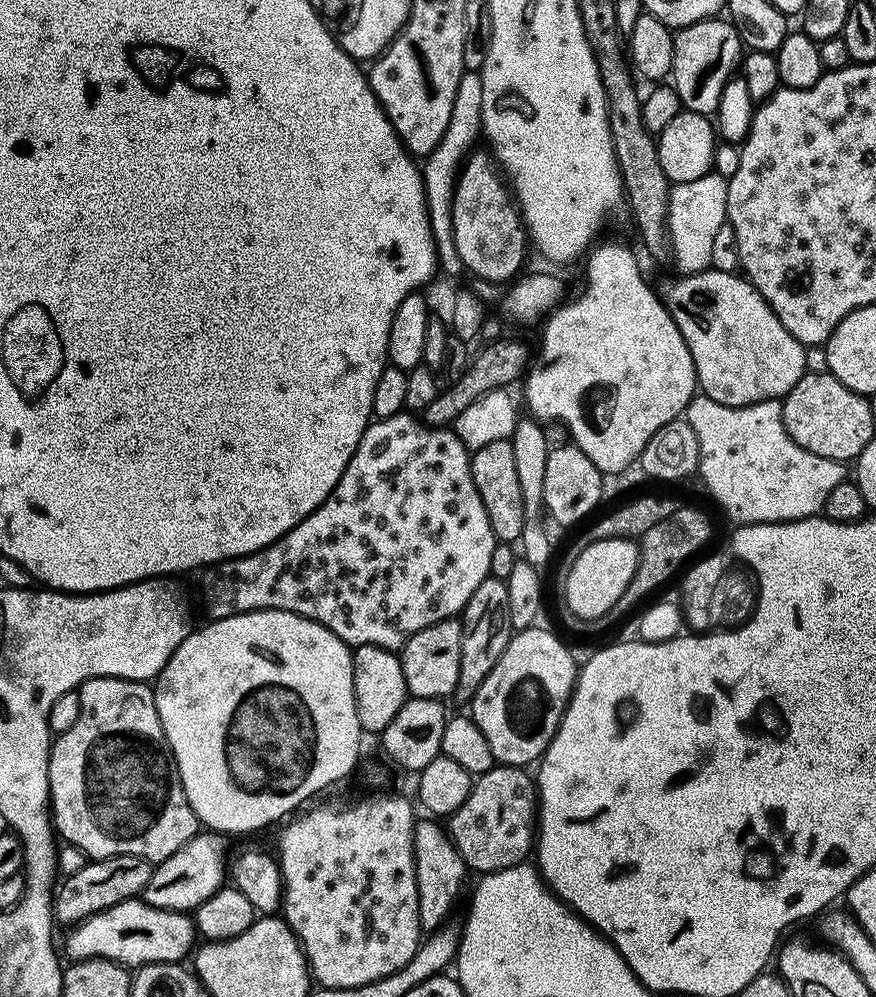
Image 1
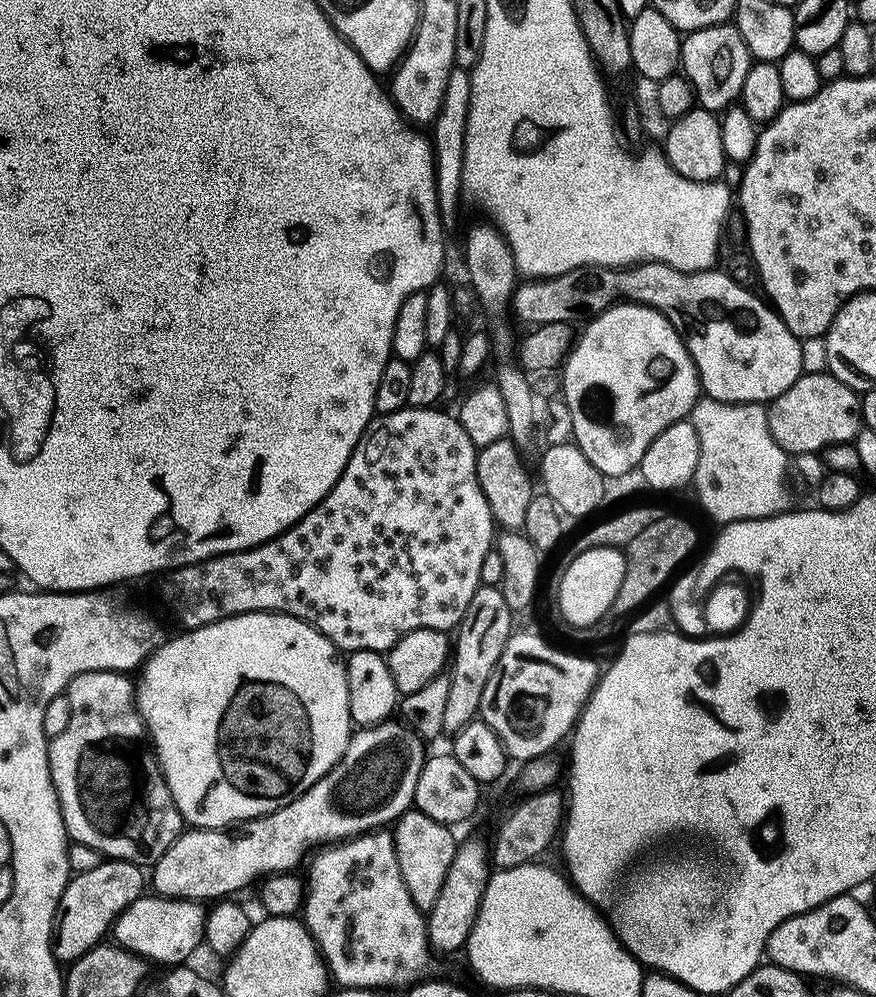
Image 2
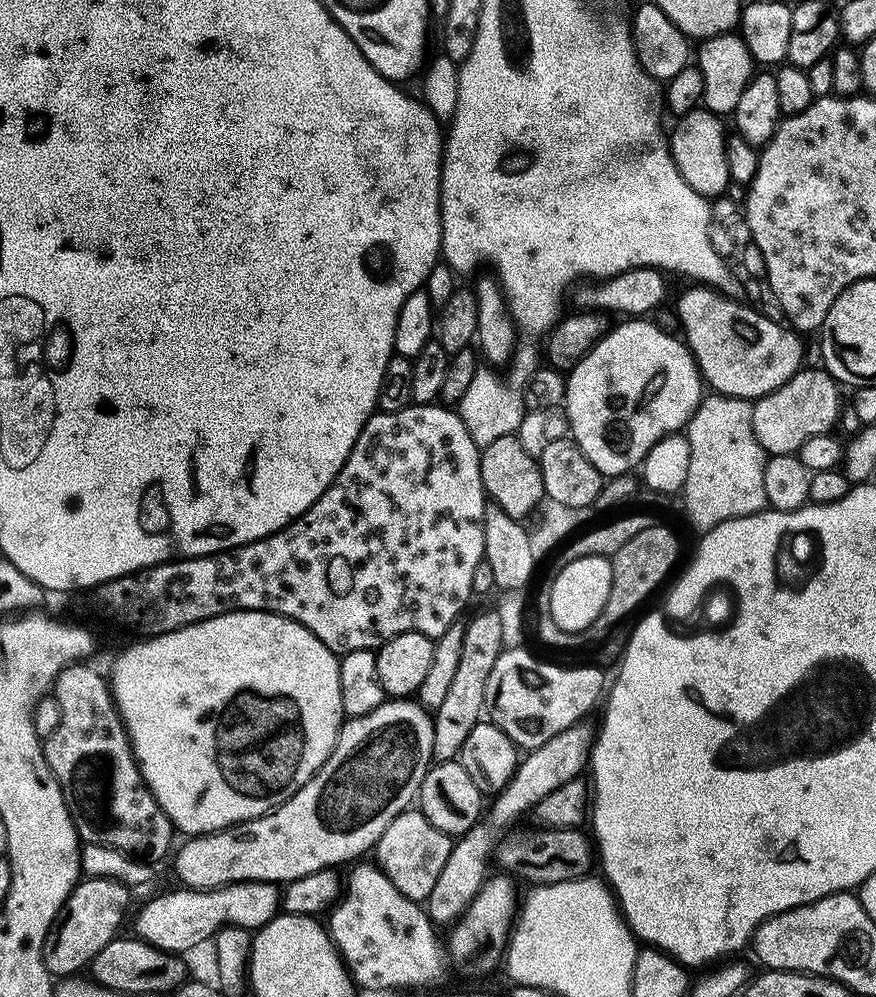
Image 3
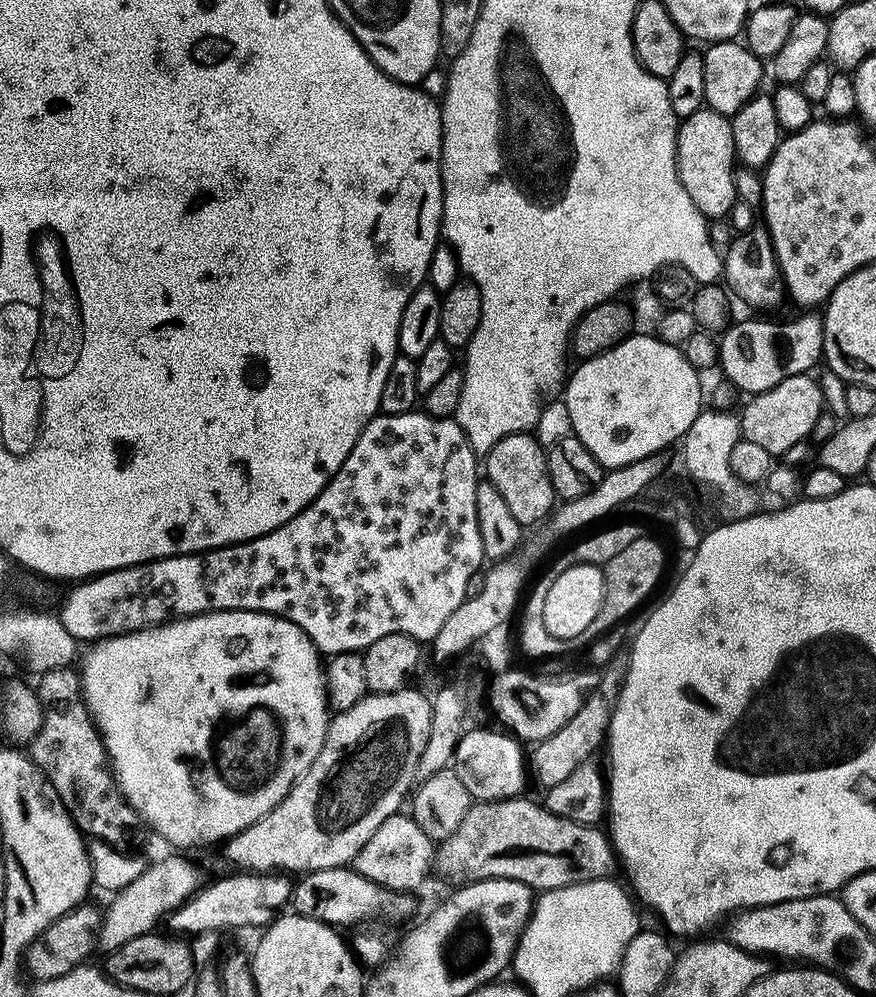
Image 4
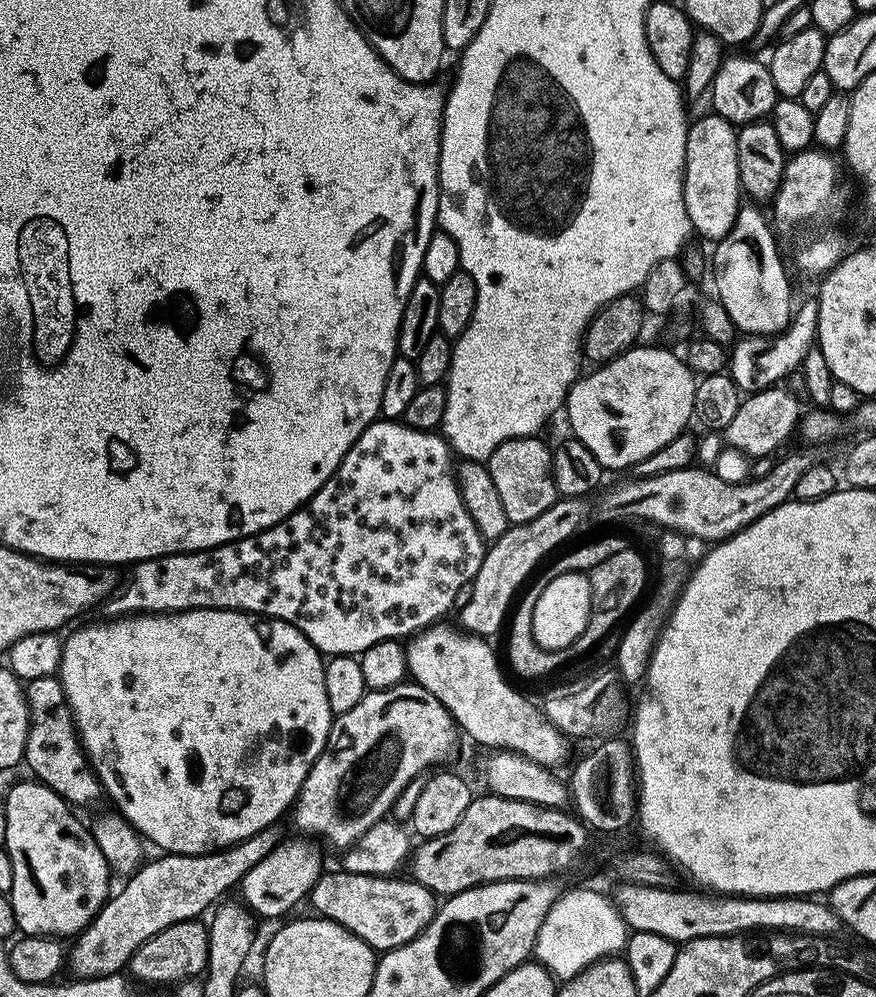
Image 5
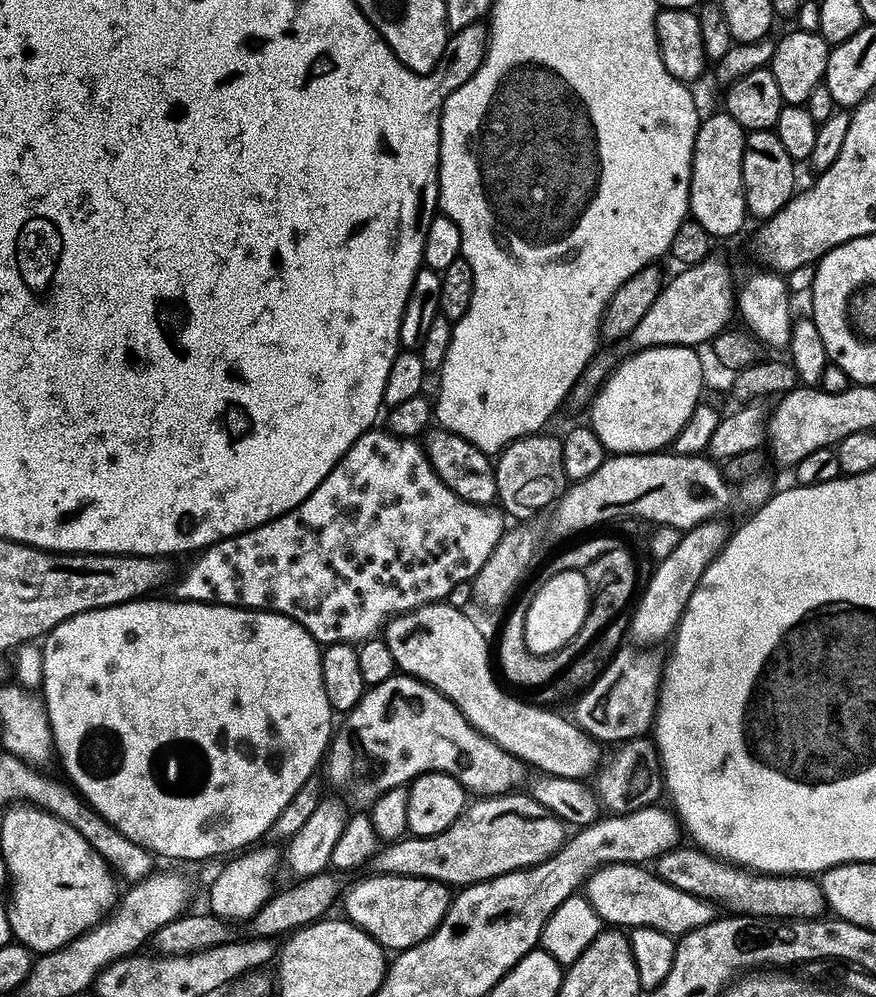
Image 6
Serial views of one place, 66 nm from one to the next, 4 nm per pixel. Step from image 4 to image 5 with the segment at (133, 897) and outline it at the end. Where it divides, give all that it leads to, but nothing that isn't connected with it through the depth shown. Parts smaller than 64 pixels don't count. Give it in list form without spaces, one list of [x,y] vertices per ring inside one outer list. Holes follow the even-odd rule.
[[[273,826],[266,831],[260,832],[254,838],[236,845],[234,848],[214,852],[206,856],[173,856],[171,854],[161,855],[161,860],[145,863],[138,872],[129,879],[129,884],[120,893],[113,895],[96,919],[88,925],[75,941],[76,946],[70,950],[70,972],[72,968],[73,977],[76,980],[105,980],[108,976],[120,976],[127,969],[128,963],[134,958],[134,954],[150,938],[162,934],[162,930],[170,930],[175,924],[187,924],[201,919],[200,915],[207,910],[211,904],[219,905],[220,896],[235,889],[258,866],[258,862],[266,862],[274,850],[278,850],[285,843],[283,827]]]

